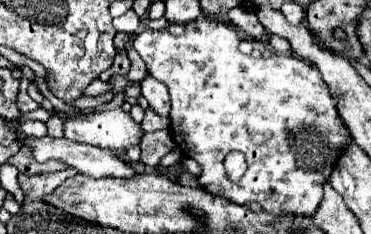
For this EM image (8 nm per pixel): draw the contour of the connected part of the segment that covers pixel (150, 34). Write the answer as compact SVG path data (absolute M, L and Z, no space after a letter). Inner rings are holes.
M201 17L201 19L195 19L191 23L185 25L185 33L183 35L171 35L167 31L151 31L151 29L145 29L143 33L139 33L135 39L133 39L133 47L135 51L141 55L141 59L147 63L147 71L157 79L161 81L163 85L167 85L169 89L169 97L171 97L171 131L173 131L173 139L175 143L179 145L181 153L189 159L195 159L201 167L203 167L203 173L199 177L199 185L213 193L213 195L221 195L221 197L227 197L229 201L237 203L237 205L243 205L243 203L249 203L249 201L257 201L265 211L269 213L293 213L293 215L313 215L323 199L323 183L329 179L331 171L333 171L333 165L343 149L343 145L347 141L351 141L351 133L349 129L345 127L345 123L341 121L339 117L339 111L335 107L335 99L329 95L329 89L327 85L321 81L321 73L305 63L303 59L299 57L293 57L293 55L273 55L269 59L253 59L245 53L241 53L237 47L239 47L241 39L237 35L237 31L231 27L231 25L225 25L221 21L215 21L215 19L207 19L207 17ZM229 151L241 151L247 159L247 171L245 175L239 179L239 181L231 181L227 175L225 175L225 169L223 169L223 159Z

